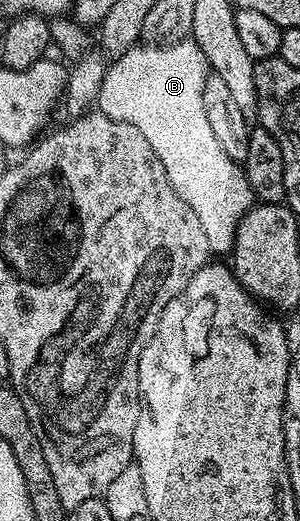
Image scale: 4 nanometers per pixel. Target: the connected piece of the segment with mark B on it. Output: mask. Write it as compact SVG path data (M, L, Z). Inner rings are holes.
M194 41L169 43L166 47L136 45L108 66L99 90L97 107L113 121L133 125L133 129L141 132L145 141L153 145L153 153L161 157L161 165L165 165L165 173L173 189L177 189L177 197L181 197L181 201L185 201L185 205L189 205L189 209L193 209L201 220L209 249L216 256L226 256L230 252L231 242L235 240L235 230L241 217L251 210L256 198L249 189L242 166L227 156L221 145L217 145L217 137L213 137L213 129L209 129L209 117L205 117L203 100L208 74L205 57Z

